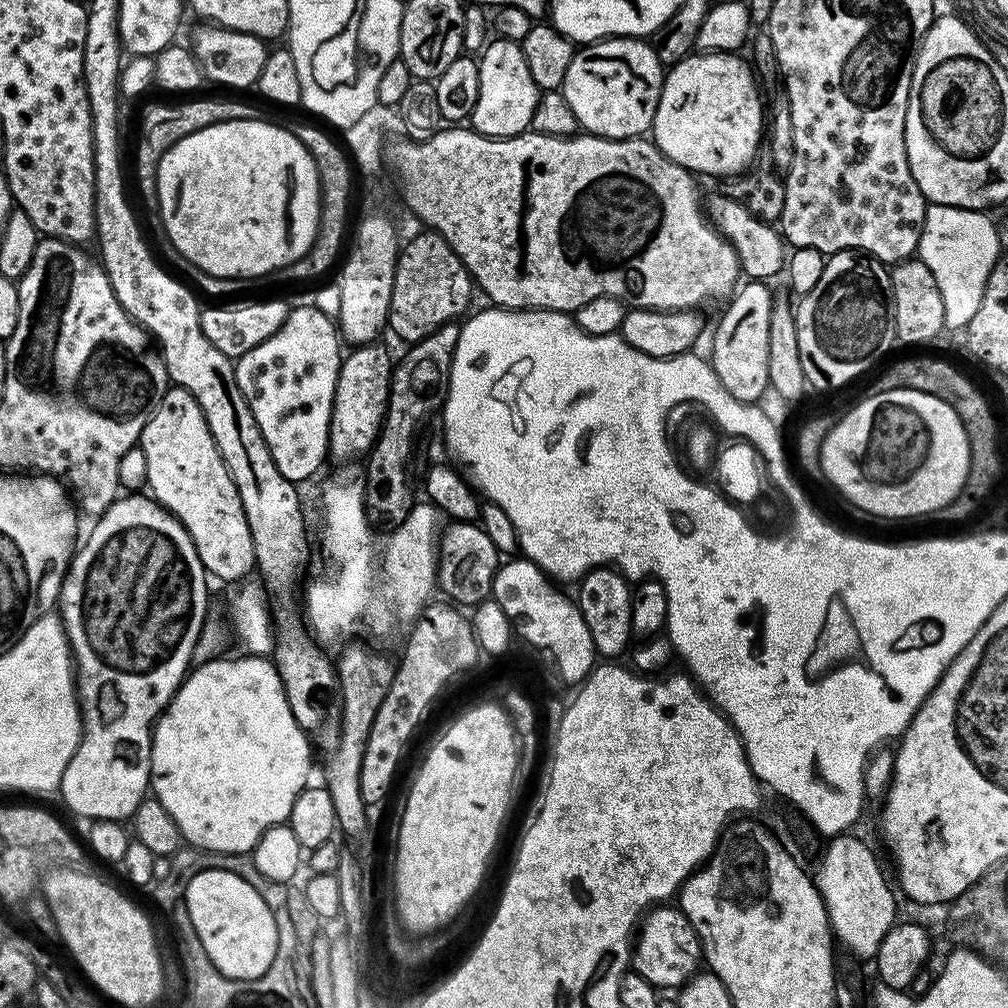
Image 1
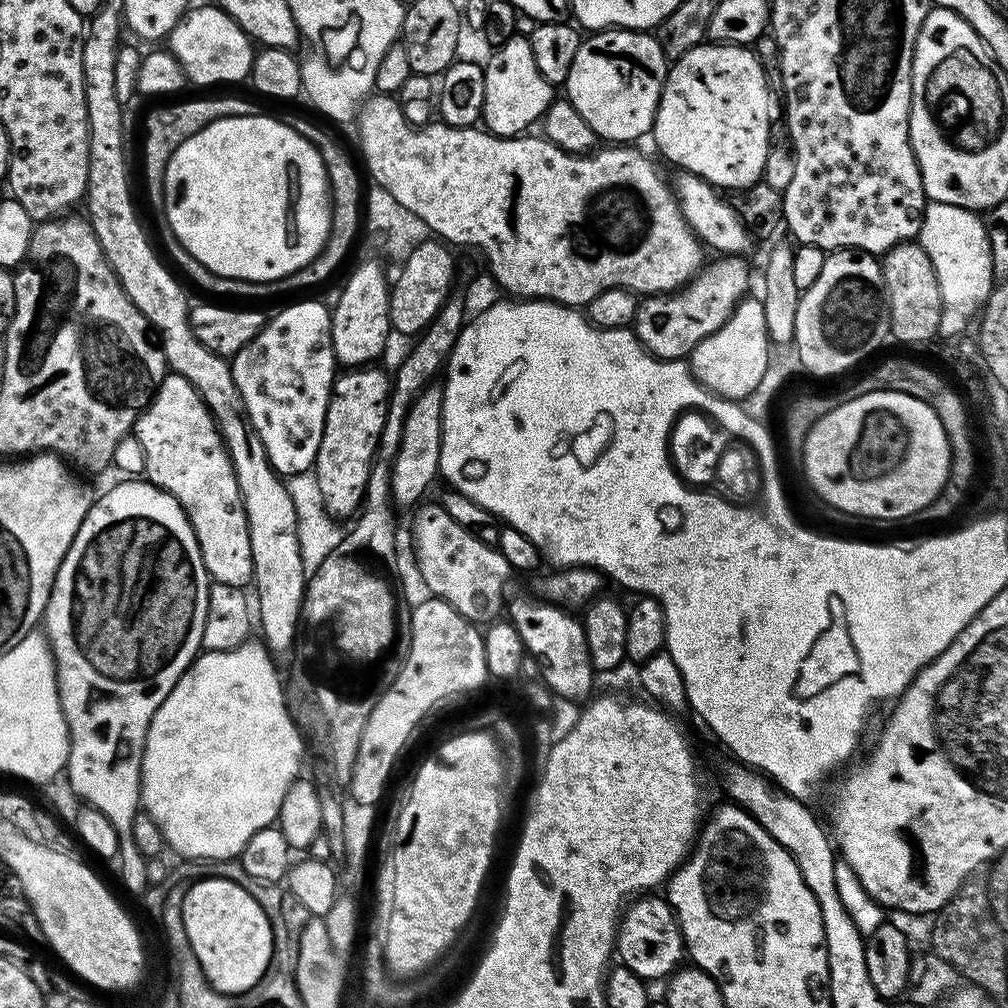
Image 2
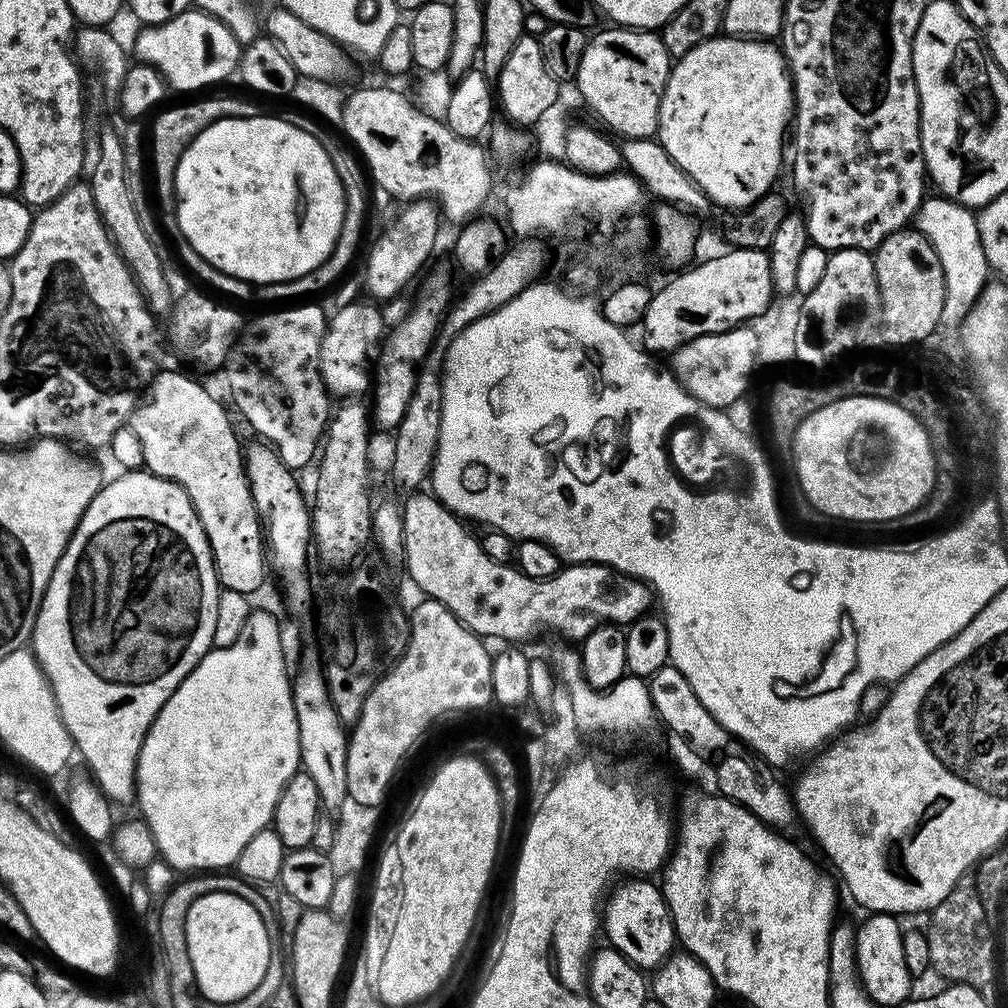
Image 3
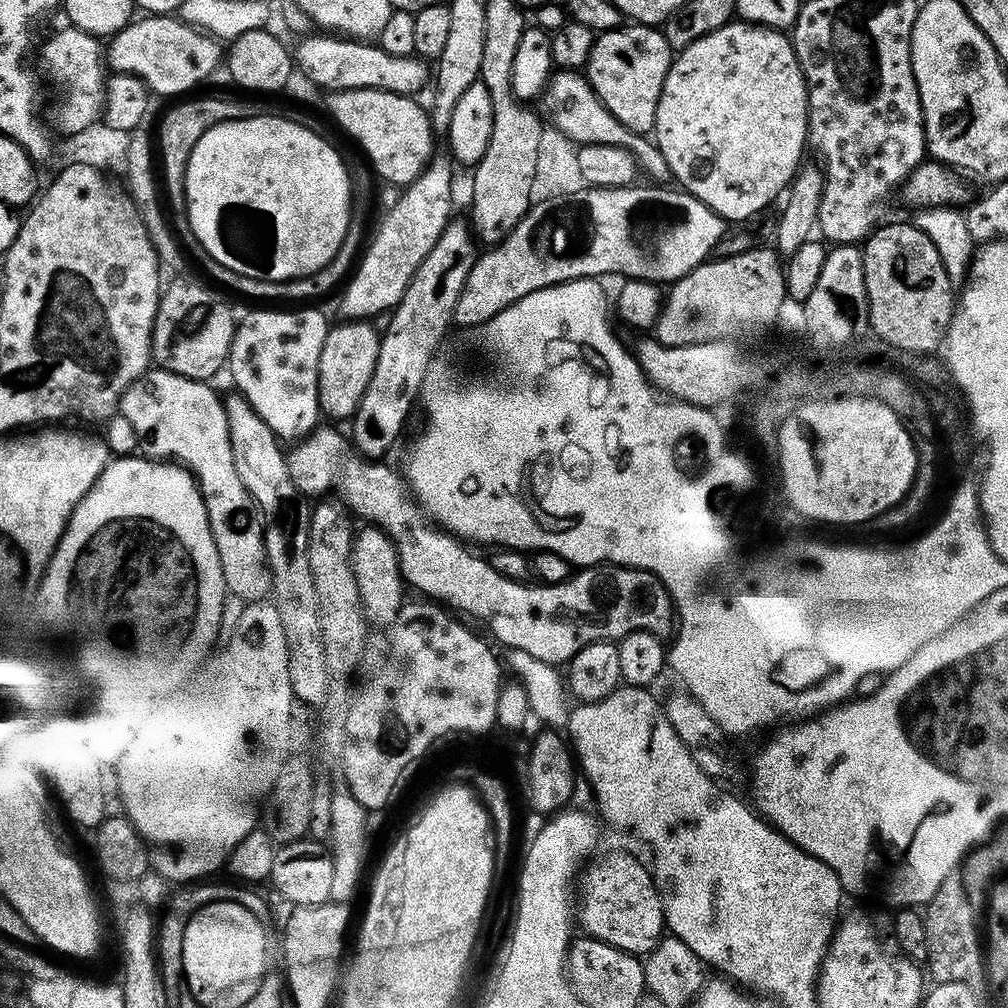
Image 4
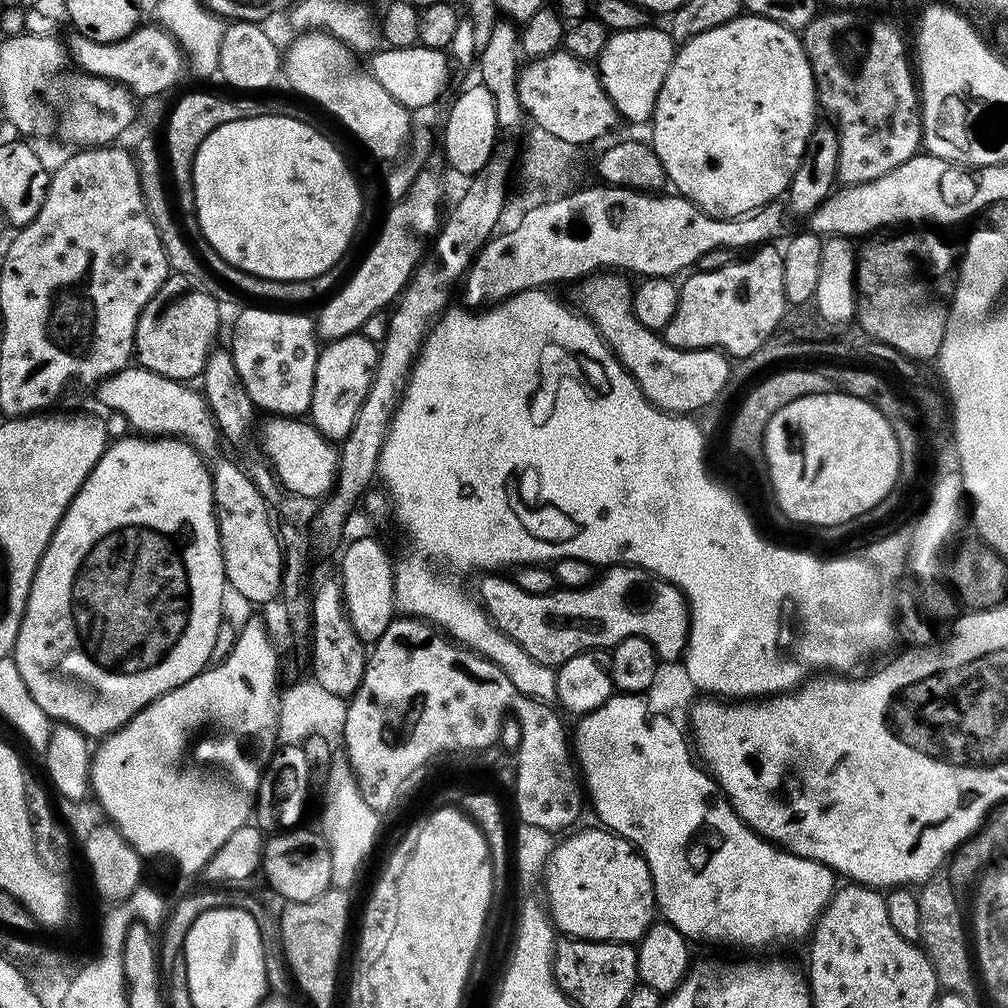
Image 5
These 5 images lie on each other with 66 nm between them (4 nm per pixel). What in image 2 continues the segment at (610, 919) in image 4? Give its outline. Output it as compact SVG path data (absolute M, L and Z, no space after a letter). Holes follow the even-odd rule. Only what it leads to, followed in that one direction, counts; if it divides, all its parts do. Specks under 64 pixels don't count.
M660 894L641 895L623 909L618 920L614 945L618 960L620 956L619 963L629 968L635 976L639 976L645 982L660 979L663 981L671 976L681 967L680 959L685 959L686 956L684 938L680 935L680 925L676 923L676 914L663 895L656 895Z

